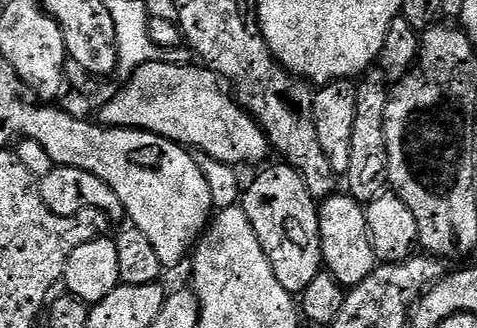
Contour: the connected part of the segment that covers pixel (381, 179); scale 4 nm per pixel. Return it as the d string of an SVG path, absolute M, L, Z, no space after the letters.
M380 66L359 77L356 84L358 94L358 114L354 118L354 142L350 152L350 170L346 173L347 191L359 204L369 205L382 198L389 191L388 147L386 146L386 106L390 95L390 83L385 69Z

